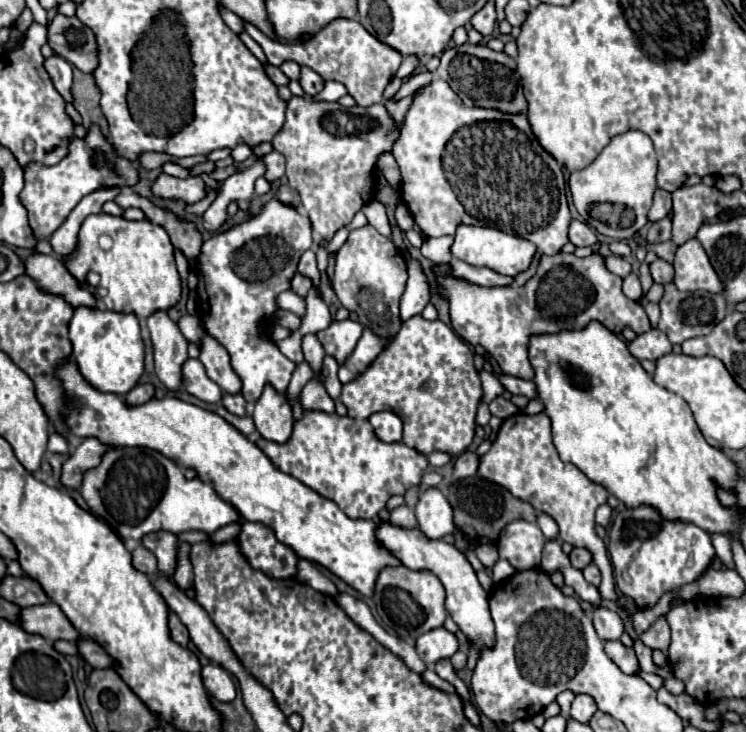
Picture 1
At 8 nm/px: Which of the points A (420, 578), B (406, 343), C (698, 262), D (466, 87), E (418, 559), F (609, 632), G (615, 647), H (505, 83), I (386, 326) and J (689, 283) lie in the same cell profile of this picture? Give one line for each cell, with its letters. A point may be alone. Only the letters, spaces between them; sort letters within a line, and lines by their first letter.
A
B
C J
D H
E
F
G
I

